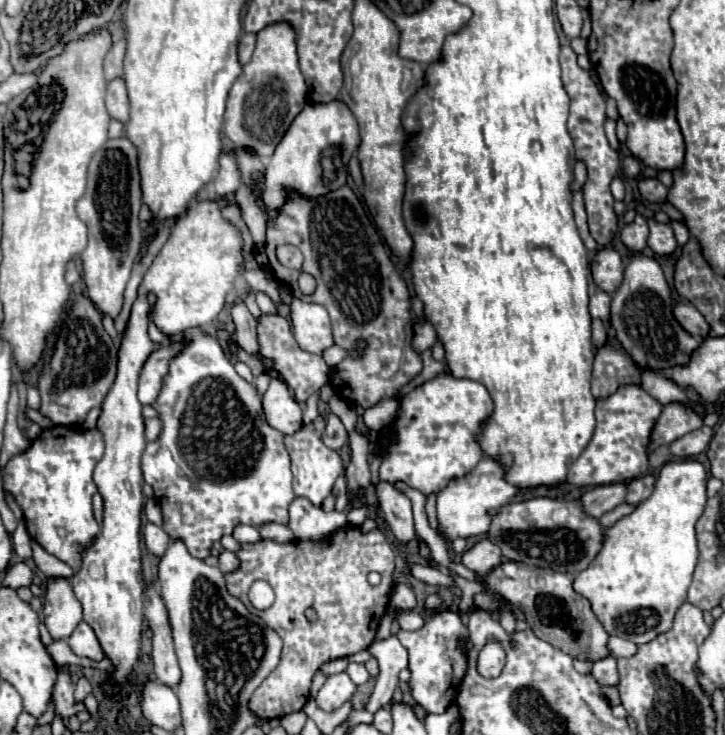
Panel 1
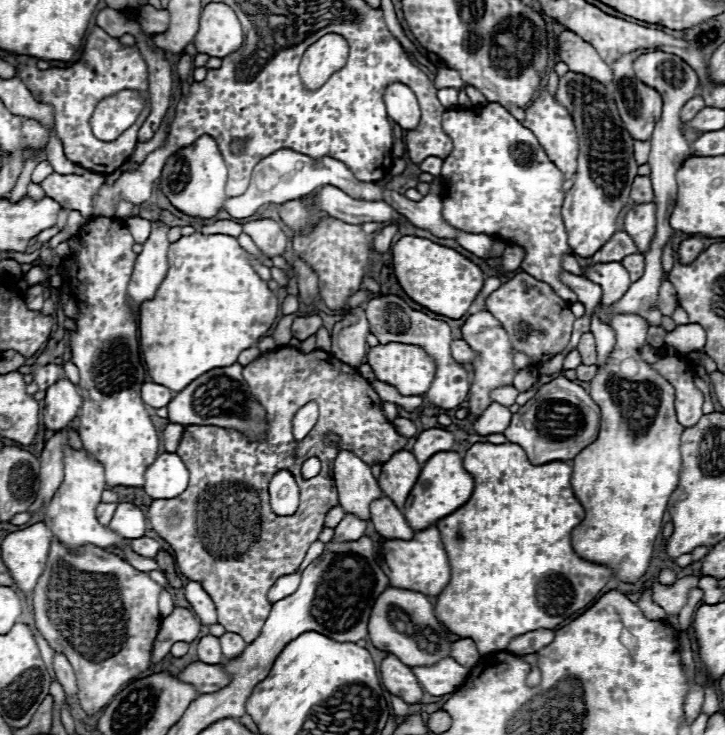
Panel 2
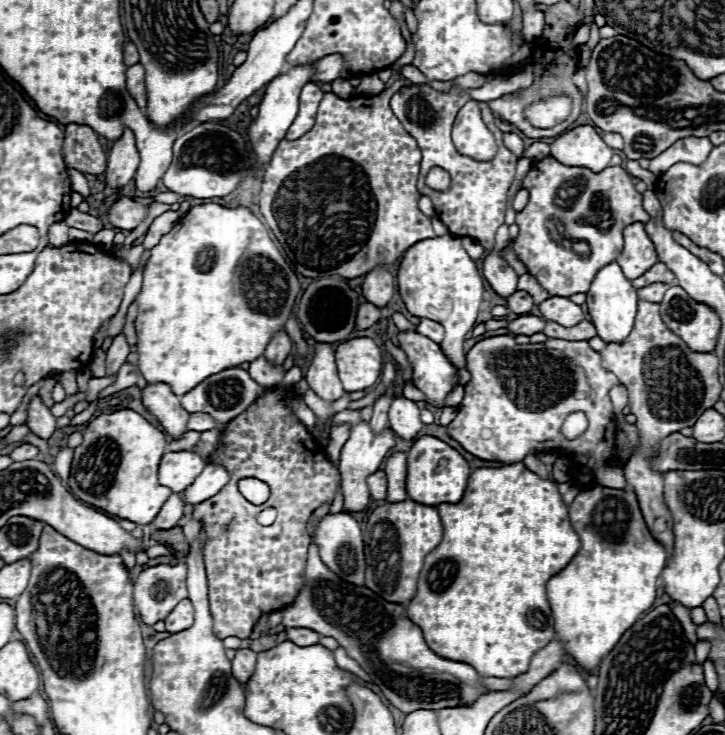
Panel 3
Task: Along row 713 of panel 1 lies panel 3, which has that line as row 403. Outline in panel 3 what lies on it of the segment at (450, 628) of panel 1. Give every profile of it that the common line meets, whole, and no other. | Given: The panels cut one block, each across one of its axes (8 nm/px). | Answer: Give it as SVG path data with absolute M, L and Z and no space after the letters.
M408 330L408 332L400 332L398 334L398 342L400 348L406 352L408 362L412 366L412 382L418 390L422 390L424 398L428 404L432 404L434 408L442 408L444 398L454 390L454 386L458 384L458 370L452 366L452 362L444 356L442 348L432 342L430 338L418 334L416 330Z

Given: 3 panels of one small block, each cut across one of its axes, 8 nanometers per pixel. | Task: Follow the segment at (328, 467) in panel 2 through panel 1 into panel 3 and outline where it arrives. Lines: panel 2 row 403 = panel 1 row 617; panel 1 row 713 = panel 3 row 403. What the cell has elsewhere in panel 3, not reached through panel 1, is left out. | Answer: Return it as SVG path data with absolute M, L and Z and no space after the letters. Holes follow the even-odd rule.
M272 386L270 390L264 390L254 406L246 410L246 414L238 414L238 418L232 418L226 426L226 430L220 434L218 448L214 450L210 464L222 466L230 474L230 482L206 502L200 502L194 506L194 520L204 524L206 532L206 544L204 544L204 564L208 574L208 588L210 588L210 612L214 618L214 634L218 638L248 638L252 634L254 624L262 614L276 612L286 608L296 600L296 596L304 588L304 568L308 558L308 546L310 538L306 534L306 522L310 514L320 508L322 504L328 504L334 500L340 474L338 468L328 460L326 450L314 440L314 436L306 430L304 424L298 422L292 400L298 392L294 388L278 388ZM242 478L258 478L270 486L270 498L264 504L252 504L238 492L238 480ZM264 508L276 508L280 510L276 516L276 522L272 526L258 524L258 514Z

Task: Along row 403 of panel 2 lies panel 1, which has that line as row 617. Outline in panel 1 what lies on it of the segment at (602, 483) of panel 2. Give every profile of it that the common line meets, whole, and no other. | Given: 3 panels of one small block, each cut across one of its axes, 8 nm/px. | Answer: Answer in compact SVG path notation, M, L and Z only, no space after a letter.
M670 460L664 464L650 498L646 498L634 508L632 514L620 518L604 532L598 556L576 576L574 590L588 598L594 616L608 634L630 640L634 644L644 644L670 630L676 610L686 602L686 592L700 556L696 522L706 508L706 476L708 470L698 460Z

